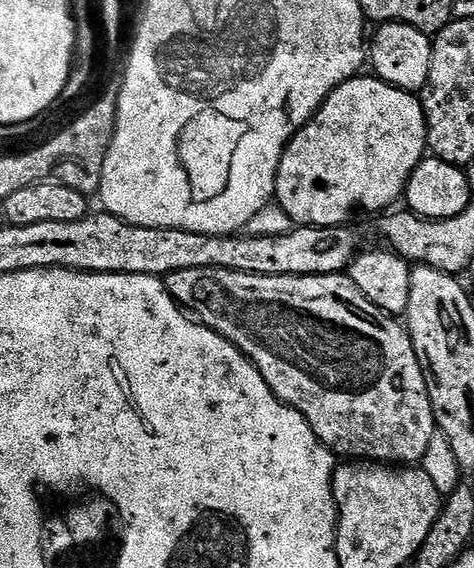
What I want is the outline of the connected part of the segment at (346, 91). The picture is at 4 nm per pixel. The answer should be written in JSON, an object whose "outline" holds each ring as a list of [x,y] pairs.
{"outline":[[[376,75],[366,76],[353,77],[336,87],[314,118],[286,144],[276,175],[274,195],[291,222],[299,226],[342,227],[347,224],[346,216],[353,209],[367,209],[378,214],[389,210],[389,205],[405,194],[409,177],[427,156],[426,116],[421,100],[413,92],[397,89]]]}

